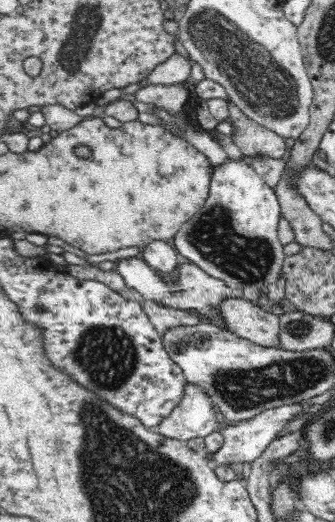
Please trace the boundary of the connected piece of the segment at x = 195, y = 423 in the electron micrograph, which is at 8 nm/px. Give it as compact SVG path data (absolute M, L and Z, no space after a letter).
M185 380L181 400L159 425L159 434L165 438L182 441L204 438L220 431L231 422L217 423L217 408L202 386Z

